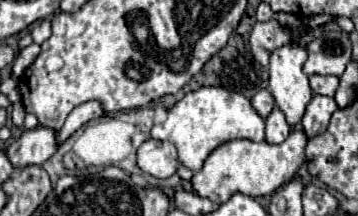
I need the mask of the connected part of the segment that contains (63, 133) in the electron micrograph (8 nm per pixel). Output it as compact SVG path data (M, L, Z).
M87 101L87 103L77 105L77 107L69 113L65 125L57 131L57 141L63 143L63 141L69 139L83 123L87 123L87 121L91 121L91 119L95 119L95 117L103 117L103 115L105 115L105 111L103 111L103 105L101 105L99 101Z

